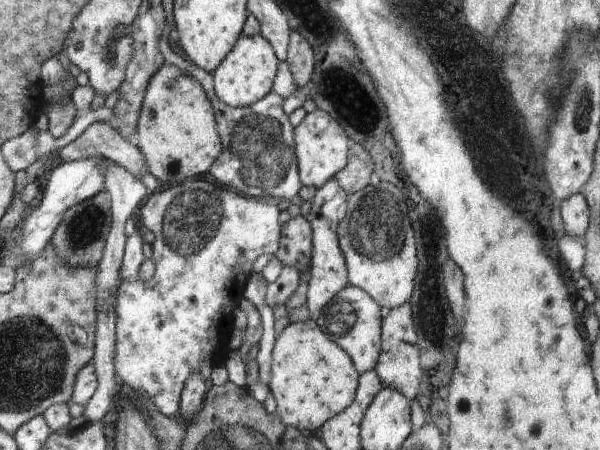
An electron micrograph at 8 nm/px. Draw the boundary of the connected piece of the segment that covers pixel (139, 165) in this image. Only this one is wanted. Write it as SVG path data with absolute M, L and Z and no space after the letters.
M95 121L70 144L59 150L59 156L63 161L74 161L83 157L102 157L111 159L114 164L128 170L133 176L149 173L146 170L146 162L139 147L120 136L105 121Z

